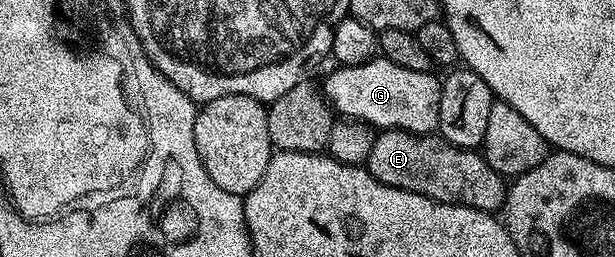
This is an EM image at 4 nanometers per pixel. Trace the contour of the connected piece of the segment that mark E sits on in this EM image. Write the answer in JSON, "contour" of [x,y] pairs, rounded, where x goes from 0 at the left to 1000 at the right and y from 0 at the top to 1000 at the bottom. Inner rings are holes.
{"contour":[[[624,502],[611,529],[607,588],[600,588],[600,619],[593,650],[623,720],[672,743],[678,759],[691,759],[698,774],[732,798],[805,821],[816,802],[821,763],[820,693],[813,689],[808,665],[802,665],[802,650],[795,650],[784,591],[743,572],[725,549],[719,525],[667,518],[657,502]]]}

